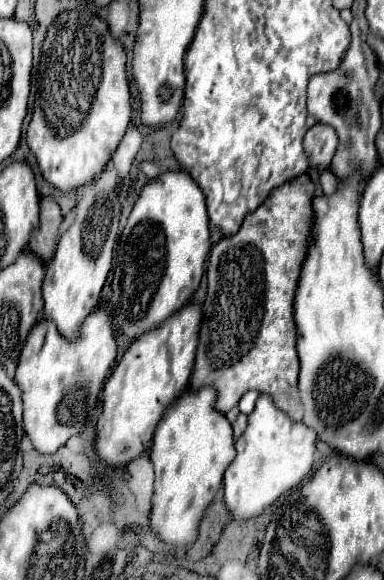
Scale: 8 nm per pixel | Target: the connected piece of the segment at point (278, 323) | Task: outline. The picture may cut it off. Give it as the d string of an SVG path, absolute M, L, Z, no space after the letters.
M299 175L295 177L295 181L289 181L287 185L281 185L275 193L271 193L271 197L251 215L245 217L241 229L231 235L231 237L223 237L217 245L211 247L209 251L209 265L207 265L207 299L203 303L203 325L201 325L201 337L199 337L199 349L197 349L197 357L195 357L195 371L191 375L191 385L193 389L199 389L203 385L213 385L217 389L217 411L219 413L227 413L229 409L233 409L239 399L255 389L261 393L269 393L273 397L273 403L287 413L293 421L301 421L301 413L303 409L299 409L299 397L297 397L297 373L299 373L299 359L295 353L295 323L291 317L291 305L293 305L293 293L295 293L295 281L299 279L299 261L303 261L303 249L307 247L307 233L311 227L311 197L315 193L315 183L307 177L307 175Z

